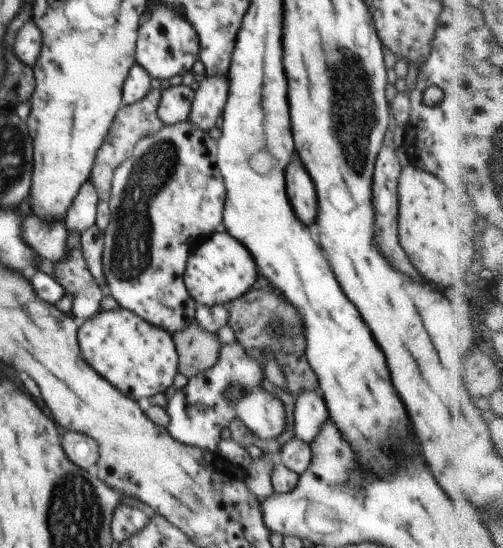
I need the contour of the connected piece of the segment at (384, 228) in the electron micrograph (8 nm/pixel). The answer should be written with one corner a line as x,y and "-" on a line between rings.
382,146
382,150
378,152
376,158
376,170
374,170
374,210
376,210
376,244
380,246
380,252
384,252
384,256
388,258
388,262
392,262
392,266
404,274
408,274
410,278
420,280
418,272
414,270
414,266
410,264
408,256
404,254
404,250
398,244
398,236
396,236
396,216
398,216
398,192
396,192
396,184
398,184
401,175
401,164
396,156
395,150
390,146

